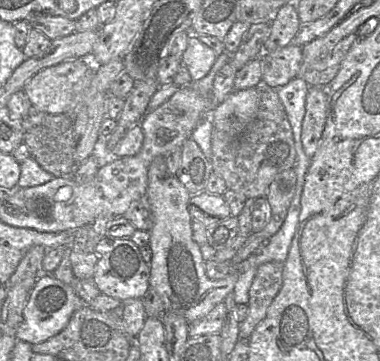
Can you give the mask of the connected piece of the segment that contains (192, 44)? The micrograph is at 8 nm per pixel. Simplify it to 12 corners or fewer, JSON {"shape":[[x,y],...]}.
{"shape":[[191,34],[181,63],[193,82],[204,78],[214,51]]}

